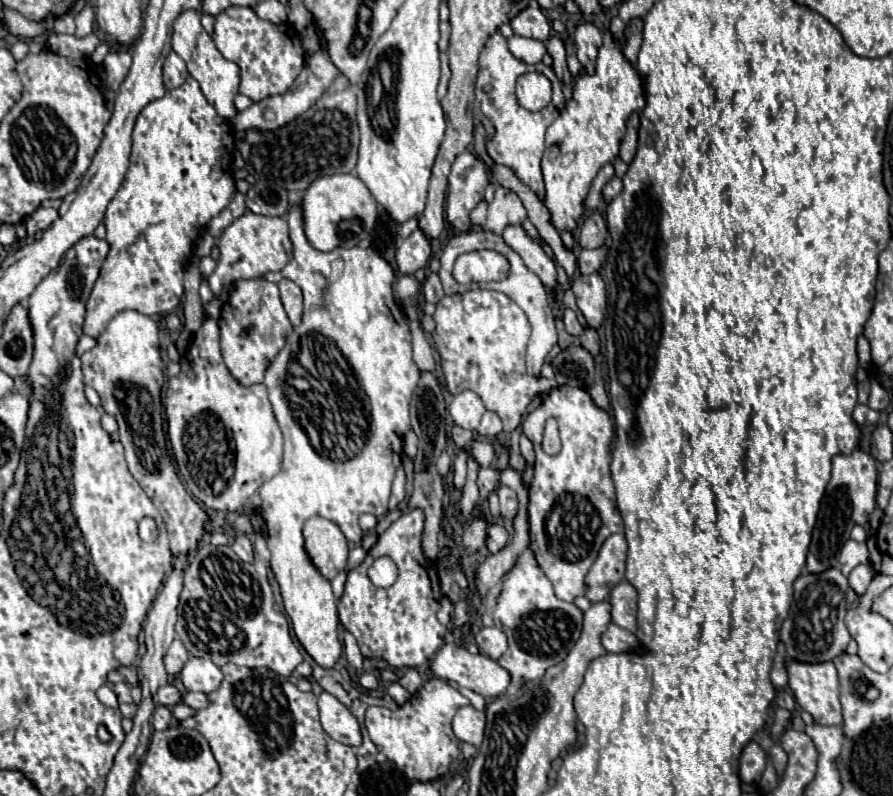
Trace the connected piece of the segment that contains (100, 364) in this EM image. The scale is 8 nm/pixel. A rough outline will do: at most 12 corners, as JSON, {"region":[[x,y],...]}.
{"region":[[124,310],[80,356],[128,470],[186,558],[208,516],[166,452],[158,324]]}

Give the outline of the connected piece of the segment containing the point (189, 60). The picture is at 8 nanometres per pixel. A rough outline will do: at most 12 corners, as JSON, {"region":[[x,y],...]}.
{"region":[[198,10],[174,20],[172,50],[222,118],[236,114],[240,70]]}

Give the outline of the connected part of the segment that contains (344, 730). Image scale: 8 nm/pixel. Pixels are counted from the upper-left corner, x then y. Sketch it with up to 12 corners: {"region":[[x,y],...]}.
{"region":[[332,694],[318,696],[320,724],[338,742],[360,746],[360,726]]}

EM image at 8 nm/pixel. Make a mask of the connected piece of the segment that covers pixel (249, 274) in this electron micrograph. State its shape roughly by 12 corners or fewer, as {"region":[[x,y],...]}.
{"region":[[244,212],[218,238],[208,285],[278,272],[292,256],[286,218]]}

